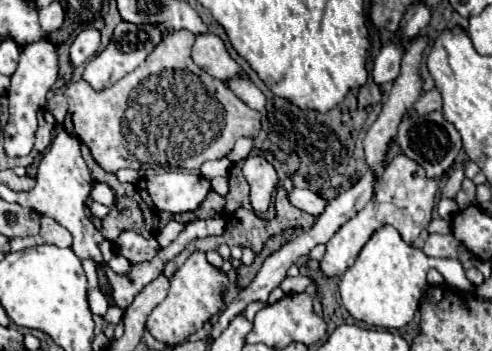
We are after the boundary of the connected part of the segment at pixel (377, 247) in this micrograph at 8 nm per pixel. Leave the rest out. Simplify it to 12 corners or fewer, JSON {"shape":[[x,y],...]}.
{"shape":[[386,224],[340,278],[368,326],[402,328],[438,268],[476,290],[458,258],[430,258]]}

